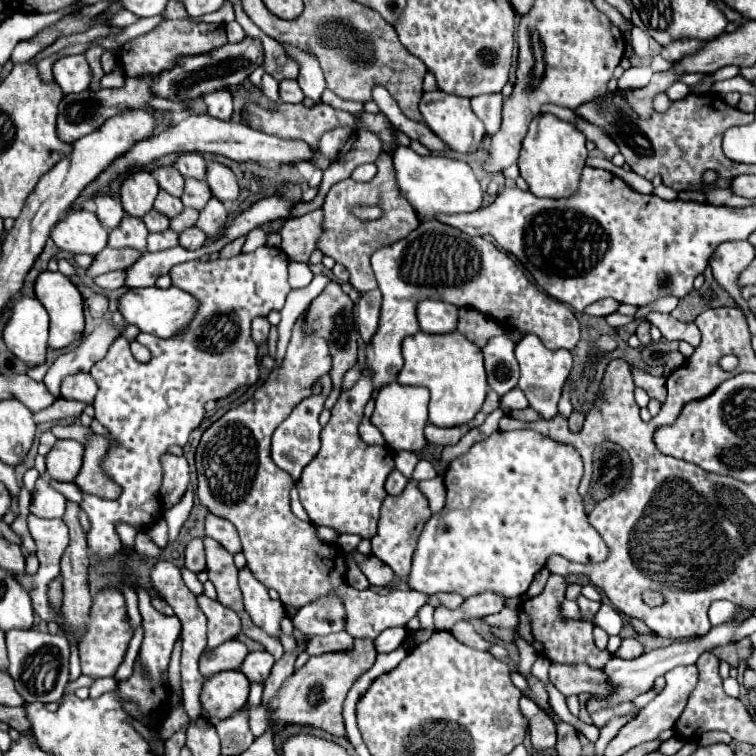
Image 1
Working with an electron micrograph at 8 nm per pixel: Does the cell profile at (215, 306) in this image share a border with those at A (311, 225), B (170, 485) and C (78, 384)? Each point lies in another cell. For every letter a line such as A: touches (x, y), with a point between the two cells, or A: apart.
A: touches (284, 253)
B: touches (160, 480)
C: touches (96, 385)

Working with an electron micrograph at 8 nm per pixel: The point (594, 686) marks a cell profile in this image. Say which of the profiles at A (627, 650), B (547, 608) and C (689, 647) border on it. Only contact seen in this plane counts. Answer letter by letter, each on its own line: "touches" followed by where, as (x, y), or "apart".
A: apart
B: touches (578, 663)
C: touches (609, 682)

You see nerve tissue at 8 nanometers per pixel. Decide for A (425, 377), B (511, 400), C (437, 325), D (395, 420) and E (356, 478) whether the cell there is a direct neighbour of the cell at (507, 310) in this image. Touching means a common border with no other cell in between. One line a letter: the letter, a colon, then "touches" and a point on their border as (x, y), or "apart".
A: touches (402, 354)
B: apart
C: touches (434, 299)
D: touches (386, 385)
E: touches (370, 379)

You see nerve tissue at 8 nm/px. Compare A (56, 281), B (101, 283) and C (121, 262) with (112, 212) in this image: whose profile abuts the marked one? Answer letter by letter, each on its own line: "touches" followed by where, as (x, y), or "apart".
A: apart
B: apart
C: apart

